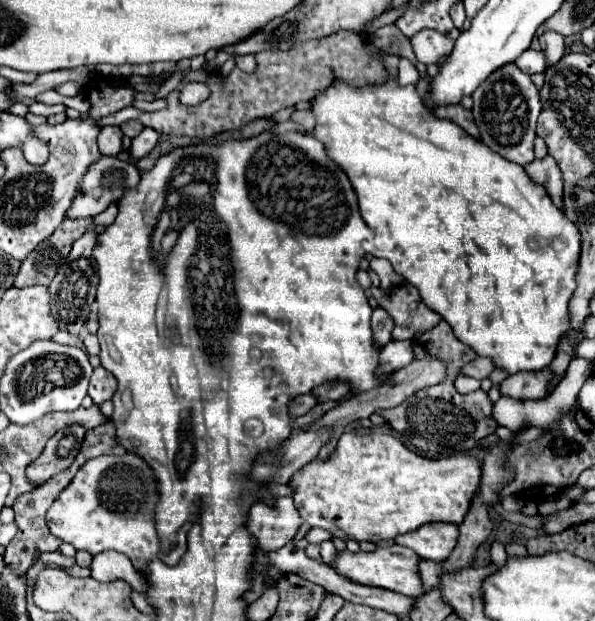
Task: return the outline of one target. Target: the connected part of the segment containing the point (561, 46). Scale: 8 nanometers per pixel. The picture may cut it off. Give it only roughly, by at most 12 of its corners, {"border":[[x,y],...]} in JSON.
{"border":[[559,33],[539,35],[547,63],[555,65],[565,53]]}

